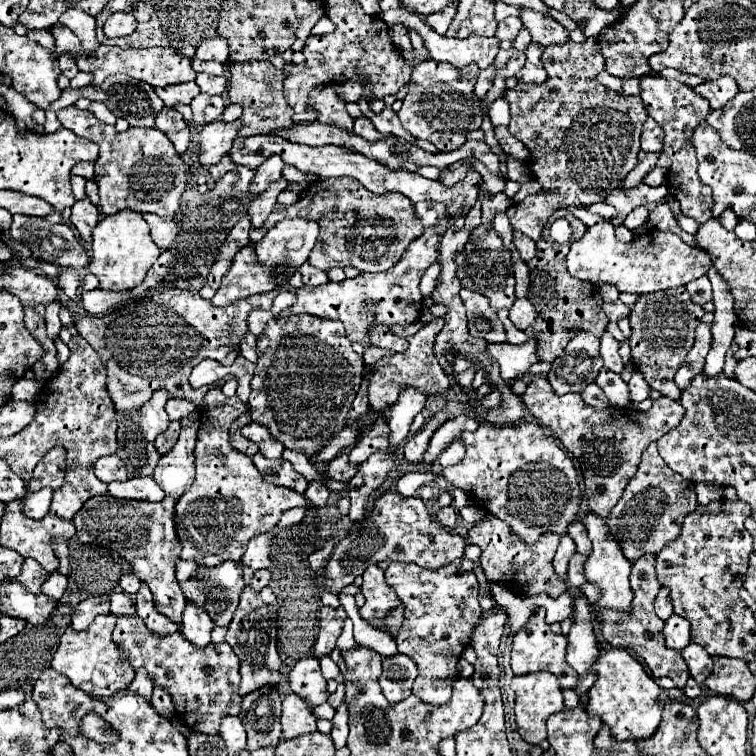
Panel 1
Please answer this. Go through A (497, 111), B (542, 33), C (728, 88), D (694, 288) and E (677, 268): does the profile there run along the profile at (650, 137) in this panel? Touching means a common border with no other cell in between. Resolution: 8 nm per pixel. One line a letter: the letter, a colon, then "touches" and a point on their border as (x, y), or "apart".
A: apart
B: apart
C: apart
D: apart
E: apart

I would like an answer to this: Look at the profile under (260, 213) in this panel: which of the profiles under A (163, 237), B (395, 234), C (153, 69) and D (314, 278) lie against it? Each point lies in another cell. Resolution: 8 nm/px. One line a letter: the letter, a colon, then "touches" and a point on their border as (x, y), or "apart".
A: apart
B: touches (266, 220)
C: apart
D: apart

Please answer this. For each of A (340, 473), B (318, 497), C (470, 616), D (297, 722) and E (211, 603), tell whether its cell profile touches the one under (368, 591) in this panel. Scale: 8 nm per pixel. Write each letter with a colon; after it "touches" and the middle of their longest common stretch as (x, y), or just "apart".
A: apart
B: apart
C: touches (392, 588)
D: apart
E: apart

